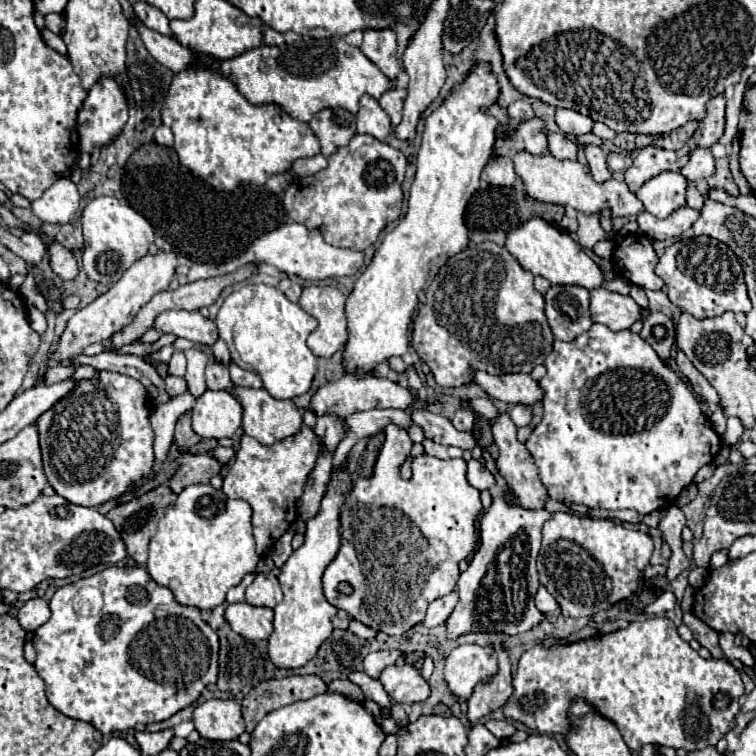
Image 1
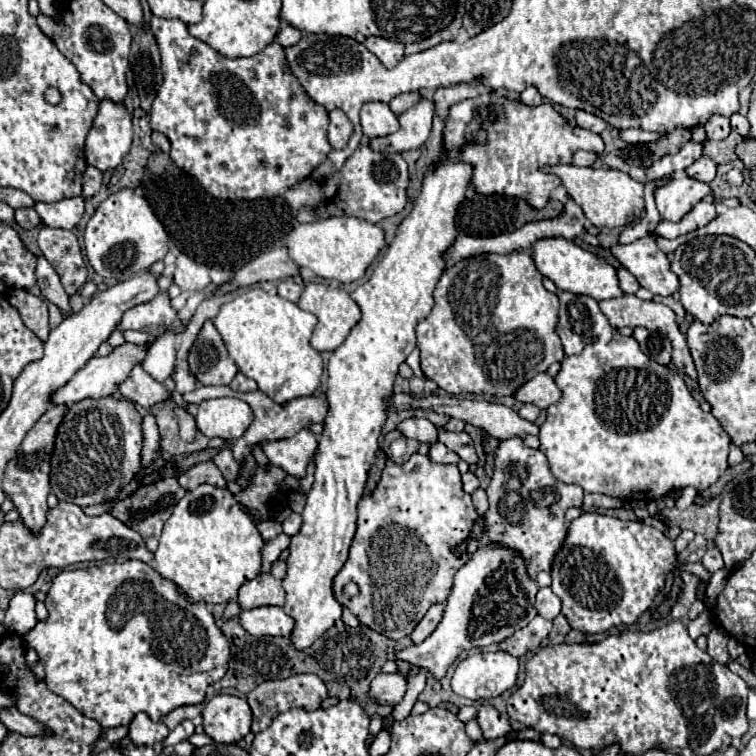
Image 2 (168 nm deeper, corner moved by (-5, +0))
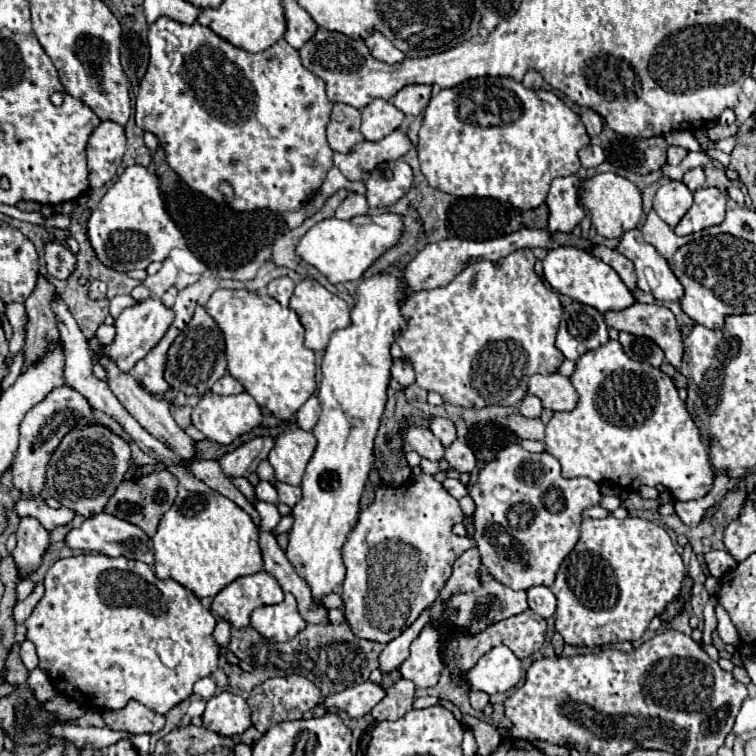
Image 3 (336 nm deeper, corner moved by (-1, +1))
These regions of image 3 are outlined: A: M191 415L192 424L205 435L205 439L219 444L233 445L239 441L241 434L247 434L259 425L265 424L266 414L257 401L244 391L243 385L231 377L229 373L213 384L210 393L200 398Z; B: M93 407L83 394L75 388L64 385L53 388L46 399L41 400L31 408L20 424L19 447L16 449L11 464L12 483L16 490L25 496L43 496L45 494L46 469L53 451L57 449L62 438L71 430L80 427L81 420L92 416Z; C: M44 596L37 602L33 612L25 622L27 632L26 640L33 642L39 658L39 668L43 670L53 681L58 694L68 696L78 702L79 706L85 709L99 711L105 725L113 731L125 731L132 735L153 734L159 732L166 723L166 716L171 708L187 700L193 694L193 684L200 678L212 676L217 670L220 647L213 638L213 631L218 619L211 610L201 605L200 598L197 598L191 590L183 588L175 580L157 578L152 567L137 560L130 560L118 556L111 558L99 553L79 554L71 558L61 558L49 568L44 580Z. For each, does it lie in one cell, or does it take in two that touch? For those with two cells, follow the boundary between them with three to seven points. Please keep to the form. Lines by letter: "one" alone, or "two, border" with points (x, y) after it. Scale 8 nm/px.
A: two, border (243, 391), (231, 395), (210, 393)
B: one
C: two, border (98, 710), (102, 708), (119, 709), (131, 699), (135, 699), (163, 715)

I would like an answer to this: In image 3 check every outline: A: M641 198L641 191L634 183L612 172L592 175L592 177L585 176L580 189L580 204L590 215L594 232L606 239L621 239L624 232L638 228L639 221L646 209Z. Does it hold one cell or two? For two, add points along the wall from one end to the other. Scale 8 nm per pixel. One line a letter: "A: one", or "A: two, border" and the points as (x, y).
A: one

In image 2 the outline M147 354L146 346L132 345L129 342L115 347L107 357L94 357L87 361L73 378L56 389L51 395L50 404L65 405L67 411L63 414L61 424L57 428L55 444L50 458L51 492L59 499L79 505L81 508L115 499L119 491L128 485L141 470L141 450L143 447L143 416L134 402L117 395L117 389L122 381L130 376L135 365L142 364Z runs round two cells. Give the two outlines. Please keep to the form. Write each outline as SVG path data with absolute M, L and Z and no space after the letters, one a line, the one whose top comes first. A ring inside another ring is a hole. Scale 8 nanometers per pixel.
M129 342L115 347L107 357L94 357L87 361L87 364L83 366L73 378L63 385L62 388L56 389L51 395L50 404L54 405L72 405L82 401L82 399L95 398L99 400L100 397L105 397L111 394L117 394L117 389L122 381L127 380L130 376L131 369L135 368L135 365L142 364L147 354L146 346L132 345Z
M111 394L105 397L100 397L99 400L95 398L82 399L77 403L67 406L67 411L63 414L61 424L57 428L57 434L55 437L55 444L53 452L51 452L50 458L50 484L51 492L54 493L59 499L59 502L66 501L67 503L73 503L79 505L81 508L103 503L115 499L119 494L119 491L128 485L130 481L138 474L141 470L141 450L143 447L143 416L134 405L134 402L126 400L117 394Z

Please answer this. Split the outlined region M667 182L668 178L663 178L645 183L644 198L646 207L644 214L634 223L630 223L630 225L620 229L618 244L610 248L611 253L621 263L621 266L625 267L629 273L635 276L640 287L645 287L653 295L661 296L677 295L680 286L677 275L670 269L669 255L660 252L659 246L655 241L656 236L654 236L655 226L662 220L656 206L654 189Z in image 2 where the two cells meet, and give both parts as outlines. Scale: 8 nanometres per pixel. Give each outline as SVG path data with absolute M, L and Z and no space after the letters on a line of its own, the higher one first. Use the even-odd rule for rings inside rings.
M663 178L645 183L644 198L646 207L642 217L625 228L620 229L618 244L628 245L637 239L641 239L646 235L654 235L655 226L662 220L656 206L654 198L654 189L657 186L664 185L668 182L668 178Z
M646 235L633 243L628 243L628 245L615 244L610 248L610 251L621 263L621 266L635 276L640 287L645 287L653 295L677 295L680 286L679 279L670 269L669 255L660 252L655 238L654 235Z

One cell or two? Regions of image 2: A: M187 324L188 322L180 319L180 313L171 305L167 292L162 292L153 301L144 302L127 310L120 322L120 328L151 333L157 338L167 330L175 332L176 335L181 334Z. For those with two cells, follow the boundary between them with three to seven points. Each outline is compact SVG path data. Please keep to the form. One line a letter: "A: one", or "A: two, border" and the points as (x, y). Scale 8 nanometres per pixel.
A: one

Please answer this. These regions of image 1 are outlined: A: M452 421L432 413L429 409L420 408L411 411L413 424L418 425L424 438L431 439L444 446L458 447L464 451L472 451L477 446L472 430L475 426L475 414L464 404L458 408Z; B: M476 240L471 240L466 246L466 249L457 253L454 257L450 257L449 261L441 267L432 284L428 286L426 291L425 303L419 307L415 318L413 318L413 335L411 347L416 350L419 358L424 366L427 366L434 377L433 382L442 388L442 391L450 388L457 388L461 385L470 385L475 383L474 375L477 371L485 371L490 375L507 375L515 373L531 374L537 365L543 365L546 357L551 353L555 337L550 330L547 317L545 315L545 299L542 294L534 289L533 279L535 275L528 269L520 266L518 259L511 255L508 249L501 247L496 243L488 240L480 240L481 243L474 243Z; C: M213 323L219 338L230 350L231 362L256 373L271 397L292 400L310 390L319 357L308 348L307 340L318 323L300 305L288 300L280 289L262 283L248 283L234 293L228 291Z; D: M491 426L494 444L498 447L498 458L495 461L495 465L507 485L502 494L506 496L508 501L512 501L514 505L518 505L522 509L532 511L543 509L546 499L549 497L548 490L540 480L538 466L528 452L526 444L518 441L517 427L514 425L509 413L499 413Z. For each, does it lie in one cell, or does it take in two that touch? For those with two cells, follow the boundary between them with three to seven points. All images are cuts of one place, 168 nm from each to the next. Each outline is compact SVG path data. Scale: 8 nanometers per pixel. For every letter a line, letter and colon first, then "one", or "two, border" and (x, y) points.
A: two, border (451, 421), (450, 423), (457, 430), (469, 431), (471, 433)
B: one
C: one
D: one

